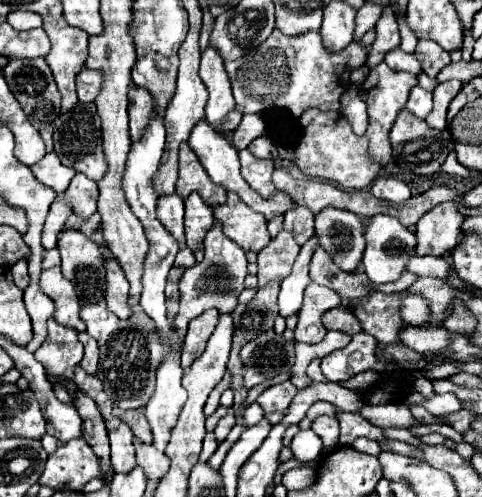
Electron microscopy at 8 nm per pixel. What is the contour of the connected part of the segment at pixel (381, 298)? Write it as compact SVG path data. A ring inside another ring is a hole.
M372 291L370 299L354 309L356 317L362 323L364 333L370 333L372 337L376 337L380 347L400 343L398 331L406 327L398 315L400 295L404 293L384 295L380 291Z

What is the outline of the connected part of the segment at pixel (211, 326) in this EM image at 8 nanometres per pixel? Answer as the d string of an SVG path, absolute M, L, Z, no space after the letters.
M210 309L210 311L206 311L206 313L202 313L190 321L188 333L184 339L184 347L182 347L182 369L184 371L188 371L190 365L194 363L194 359L202 355L210 335L216 329L216 323L218 323L218 311L216 309Z

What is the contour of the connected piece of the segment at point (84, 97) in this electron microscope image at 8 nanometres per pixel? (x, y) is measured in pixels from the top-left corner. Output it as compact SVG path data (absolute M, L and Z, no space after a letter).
M82 69L78 79L76 79L76 89L78 89L78 99L82 103L90 103L96 99L98 89L102 83L102 75L100 71L92 71L92 69Z

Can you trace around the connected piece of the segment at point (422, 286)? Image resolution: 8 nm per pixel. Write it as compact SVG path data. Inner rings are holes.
M420 277L408 291L404 293L422 293L428 301L430 301L430 307L432 307L432 317L434 321L428 323L428 325L436 325L440 327L442 325L442 319L444 319L444 309L448 307L448 303L460 295L462 291L450 287L446 281L440 281L440 279L432 279L432 277Z

